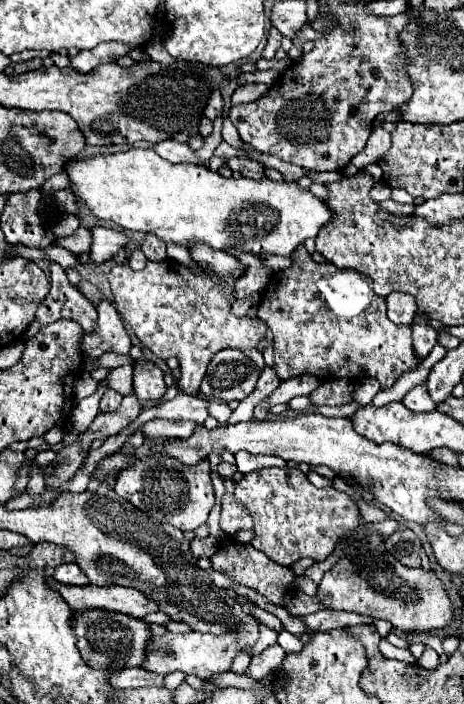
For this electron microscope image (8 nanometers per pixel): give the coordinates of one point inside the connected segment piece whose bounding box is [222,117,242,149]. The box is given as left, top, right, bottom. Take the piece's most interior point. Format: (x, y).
(229, 134)

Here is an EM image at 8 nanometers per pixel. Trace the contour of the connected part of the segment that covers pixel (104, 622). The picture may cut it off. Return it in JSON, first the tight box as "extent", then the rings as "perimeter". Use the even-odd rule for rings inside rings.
{"extent":[72,609,152,669],"perimeter":[[[88,609],[84,613],[72,613],[72,627],[78,637],[78,649],[84,661],[94,669],[124,669],[140,667],[146,657],[146,645],[152,637],[150,625],[142,619],[108,611],[108,609]]]}

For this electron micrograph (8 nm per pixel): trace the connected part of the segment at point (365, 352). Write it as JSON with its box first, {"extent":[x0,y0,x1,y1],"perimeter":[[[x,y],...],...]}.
{"extent":[258,245,420,389],"perimeter":[[[298,245],[290,259],[292,265],[288,269],[270,277],[258,307],[260,319],[274,335],[274,371],[282,381],[304,373],[318,379],[346,377],[352,381],[374,377],[382,389],[390,389],[402,373],[418,367],[420,359],[412,351],[412,329],[408,325],[394,325],[386,317],[386,301],[372,291],[372,281],[366,275],[354,269],[338,269],[330,263],[316,263],[304,245]]]}

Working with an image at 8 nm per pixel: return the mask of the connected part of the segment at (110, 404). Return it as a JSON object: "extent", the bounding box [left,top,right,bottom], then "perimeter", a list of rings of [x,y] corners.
{"extent":[100,391,122,413],"perimeter":[[[106,391],[100,399],[100,413],[106,413],[106,411],[116,411],[116,407],[120,405],[120,399],[122,395],[116,393],[116,391]]]}

